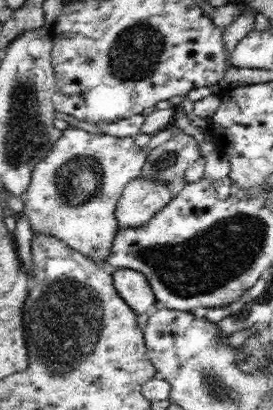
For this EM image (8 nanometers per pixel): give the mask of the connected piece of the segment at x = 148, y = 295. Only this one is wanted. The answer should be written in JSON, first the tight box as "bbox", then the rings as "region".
{"bbox":[113,268,158,313],"region":[[[117,268],[113,270],[113,282],[122,299],[125,299],[136,313],[151,313],[158,307],[149,279],[140,271]]]}

